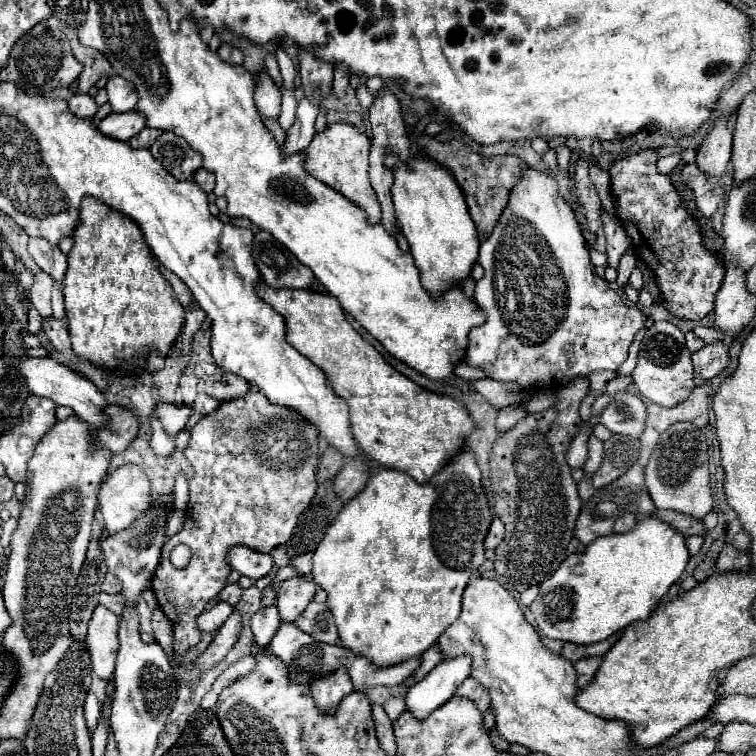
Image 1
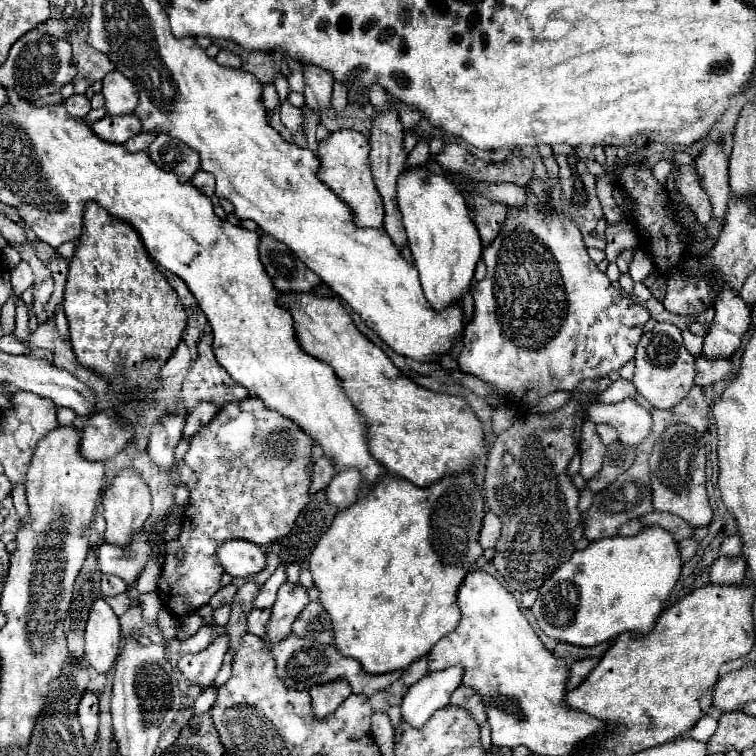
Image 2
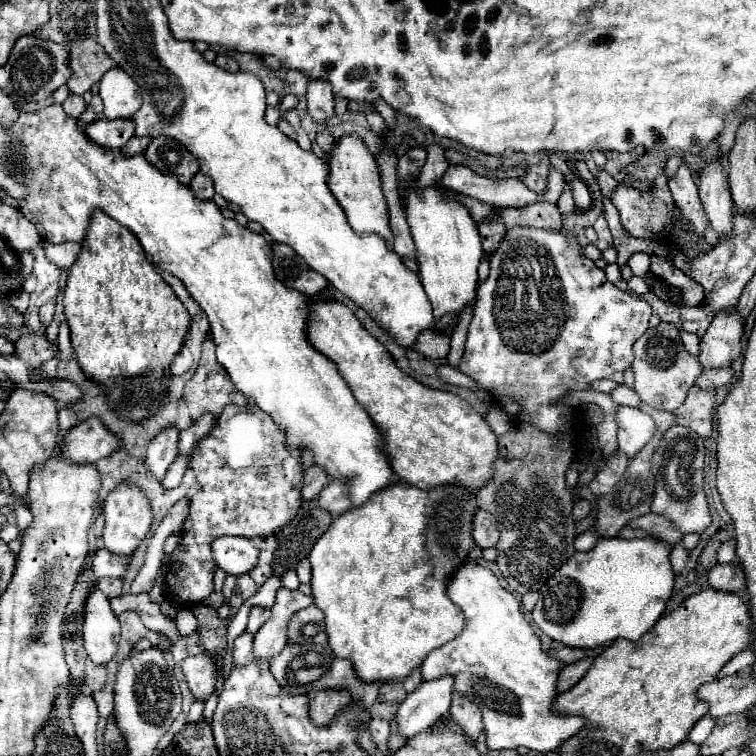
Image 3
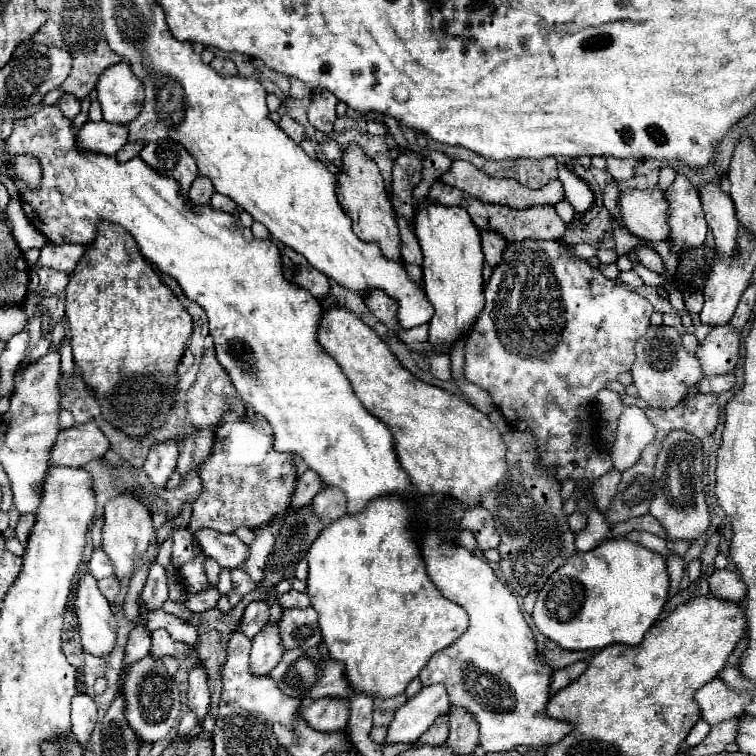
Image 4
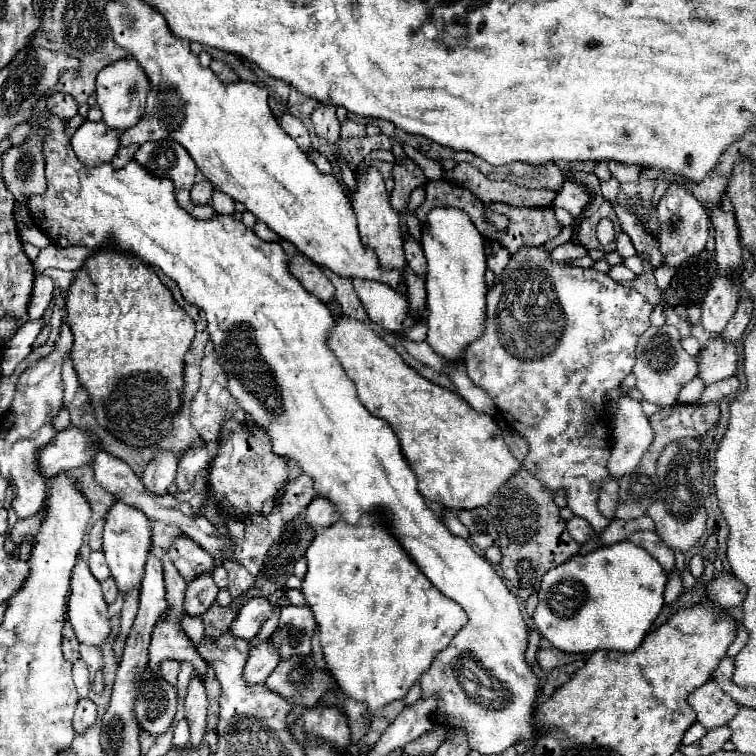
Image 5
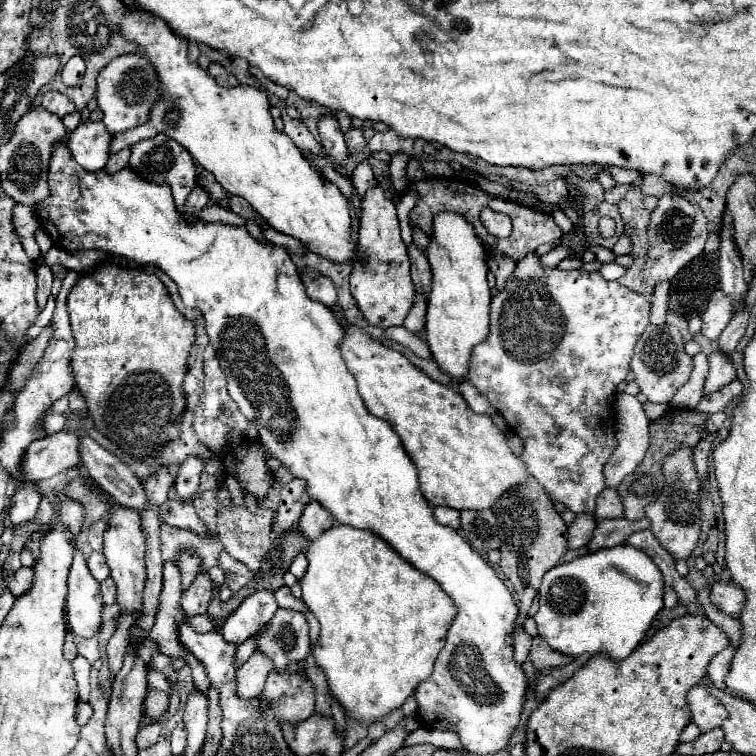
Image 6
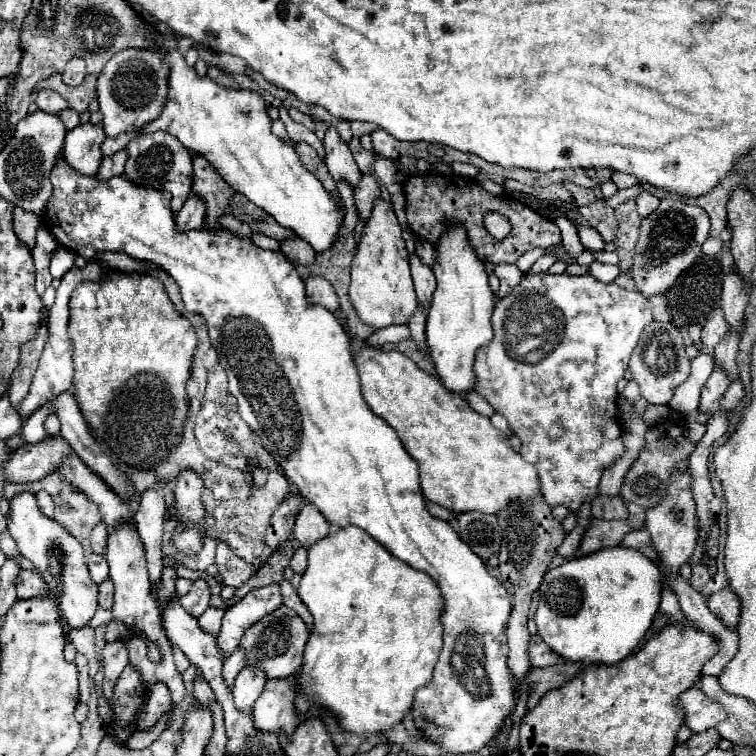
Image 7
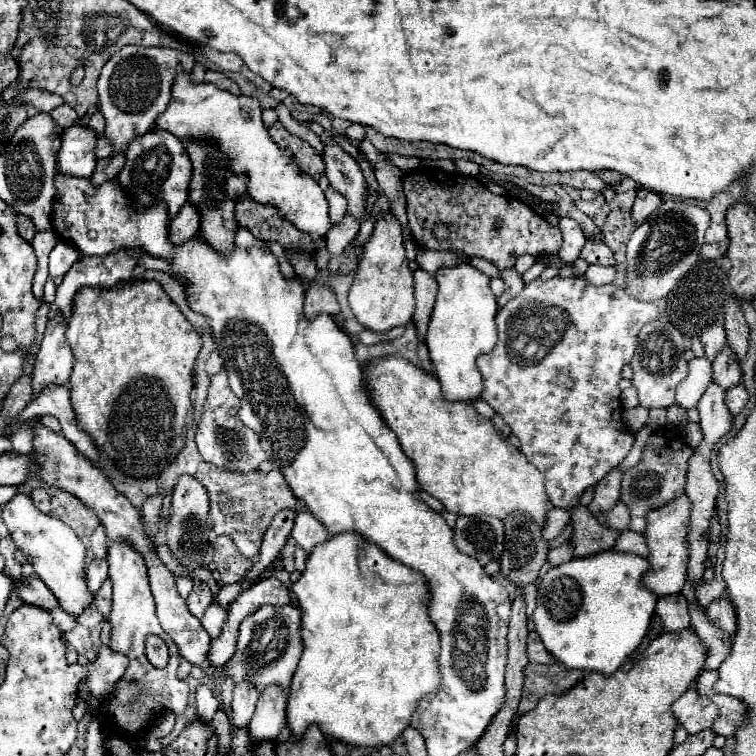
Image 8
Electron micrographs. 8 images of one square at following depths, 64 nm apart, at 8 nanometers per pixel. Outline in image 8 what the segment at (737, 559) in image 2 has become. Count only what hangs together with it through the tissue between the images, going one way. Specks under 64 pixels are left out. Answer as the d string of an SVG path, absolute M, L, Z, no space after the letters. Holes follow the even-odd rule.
M722 596L714 602L710 602L710 606L706 608L710 620L720 626L726 634L734 634L736 632L736 612L734 612L734 604L730 602L730 598Z

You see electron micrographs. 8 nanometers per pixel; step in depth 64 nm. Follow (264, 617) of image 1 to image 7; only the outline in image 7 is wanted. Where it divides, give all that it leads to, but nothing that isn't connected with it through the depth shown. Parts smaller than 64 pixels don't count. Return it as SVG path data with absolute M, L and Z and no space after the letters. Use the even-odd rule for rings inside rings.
M270 584L252 590L238 604L228 608L224 612L222 630L218 634L218 646L222 648L224 658L228 658L240 646L240 638L250 626L254 626L258 620L262 620L280 606L282 606L280 586Z

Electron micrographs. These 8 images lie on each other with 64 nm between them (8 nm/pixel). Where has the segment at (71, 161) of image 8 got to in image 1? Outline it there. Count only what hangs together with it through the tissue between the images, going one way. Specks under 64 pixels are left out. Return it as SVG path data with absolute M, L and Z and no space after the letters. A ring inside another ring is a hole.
M130 110L130 112L122 112L122 114L108 114L100 124L98 128L110 136L110 138L116 138L116 140L130 140L134 134L138 134L142 128L146 126L146 118L144 114L136 112L136 110Z

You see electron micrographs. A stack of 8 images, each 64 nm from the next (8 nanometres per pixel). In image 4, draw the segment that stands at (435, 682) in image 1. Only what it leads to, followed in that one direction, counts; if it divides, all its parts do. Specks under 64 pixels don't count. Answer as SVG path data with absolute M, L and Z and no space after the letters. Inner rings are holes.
M444 684L424 686L416 696L396 710L386 742L416 742L438 716L450 712L450 698Z

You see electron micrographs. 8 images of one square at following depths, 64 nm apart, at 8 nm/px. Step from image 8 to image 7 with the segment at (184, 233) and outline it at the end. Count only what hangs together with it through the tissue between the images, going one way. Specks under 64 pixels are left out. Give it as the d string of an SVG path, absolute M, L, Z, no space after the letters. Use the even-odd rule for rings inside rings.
M190 194L188 200L184 202L182 210L176 214L176 224L178 230L198 230L204 226L204 216L206 216L206 204L202 198L196 194Z

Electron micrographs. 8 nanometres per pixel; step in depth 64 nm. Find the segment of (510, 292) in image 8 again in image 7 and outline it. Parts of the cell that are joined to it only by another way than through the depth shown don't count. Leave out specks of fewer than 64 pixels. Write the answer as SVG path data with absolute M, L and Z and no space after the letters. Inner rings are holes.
M496 264L494 274L500 280L500 290L496 292L498 298L504 298L506 294L510 294L510 290L514 290L514 286L518 286L520 276L522 276L516 264Z

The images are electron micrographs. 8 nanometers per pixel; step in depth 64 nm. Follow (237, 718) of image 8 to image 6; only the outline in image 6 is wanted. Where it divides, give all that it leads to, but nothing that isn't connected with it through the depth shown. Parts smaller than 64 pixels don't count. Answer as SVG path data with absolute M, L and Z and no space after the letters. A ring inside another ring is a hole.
M256 650L238 670L238 696L256 698L262 692L262 686L270 670L272 670L272 658Z

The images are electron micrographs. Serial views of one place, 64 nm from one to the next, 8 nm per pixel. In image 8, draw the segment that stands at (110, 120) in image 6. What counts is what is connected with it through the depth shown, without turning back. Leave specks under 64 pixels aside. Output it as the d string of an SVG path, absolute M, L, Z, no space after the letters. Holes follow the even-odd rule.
M124 46L120 48L102 68L98 78L100 112L106 120L104 136L114 144L116 152L126 150L128 142L140 138L154 128L156 118L166 110L170 102L170 90L178 64L184 70L192 70L194 54L174 48L144 48L144 46Z

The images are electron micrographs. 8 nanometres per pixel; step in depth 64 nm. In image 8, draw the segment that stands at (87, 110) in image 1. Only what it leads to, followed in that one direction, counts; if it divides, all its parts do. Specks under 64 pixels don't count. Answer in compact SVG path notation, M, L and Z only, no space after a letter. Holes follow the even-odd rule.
M36 88L26 90L24 96L20 96L20 100L32 104L34 108L38 108L38 112L52 112L56 106L64 104L64 100L58 94L50 94L46 90L36 90Z

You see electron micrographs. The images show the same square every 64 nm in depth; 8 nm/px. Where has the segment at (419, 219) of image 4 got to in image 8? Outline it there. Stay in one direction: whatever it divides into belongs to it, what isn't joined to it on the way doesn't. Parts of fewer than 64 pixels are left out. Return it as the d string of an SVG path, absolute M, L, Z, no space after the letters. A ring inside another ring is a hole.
M468 260L458 262L452 268L440 268L436 272L438 296L430 314L426 344L430 350L430 360L436 368L436 376L442 384L446 400L466 400L474 402L482 392L482 376L476 368L478 354L490 352L498 342L496 332L496 296L490 290L490 278L478 272Z

